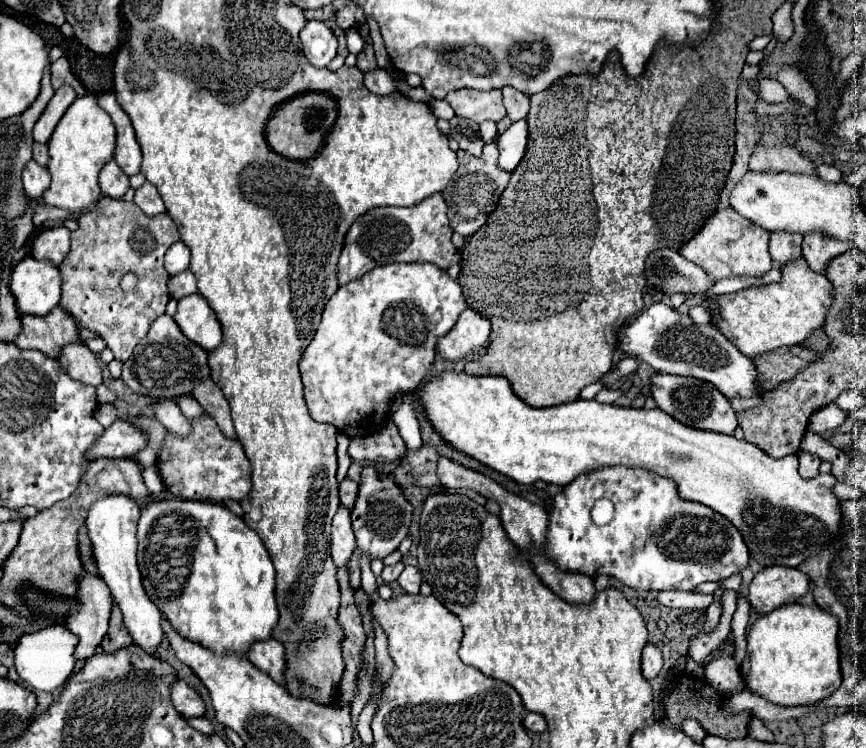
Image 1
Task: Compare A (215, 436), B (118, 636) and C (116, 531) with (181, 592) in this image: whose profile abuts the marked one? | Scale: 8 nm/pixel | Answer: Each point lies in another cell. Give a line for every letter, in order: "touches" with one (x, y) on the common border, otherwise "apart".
A: touches (199, 501)
B: apart
C: touches (139, 568)

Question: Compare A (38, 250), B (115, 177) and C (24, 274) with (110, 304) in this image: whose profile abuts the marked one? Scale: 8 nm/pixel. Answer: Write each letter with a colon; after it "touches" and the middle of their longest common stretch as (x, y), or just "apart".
A: touches (68, 251)
B: touches (111, 197)
C: touches (60, 284)

